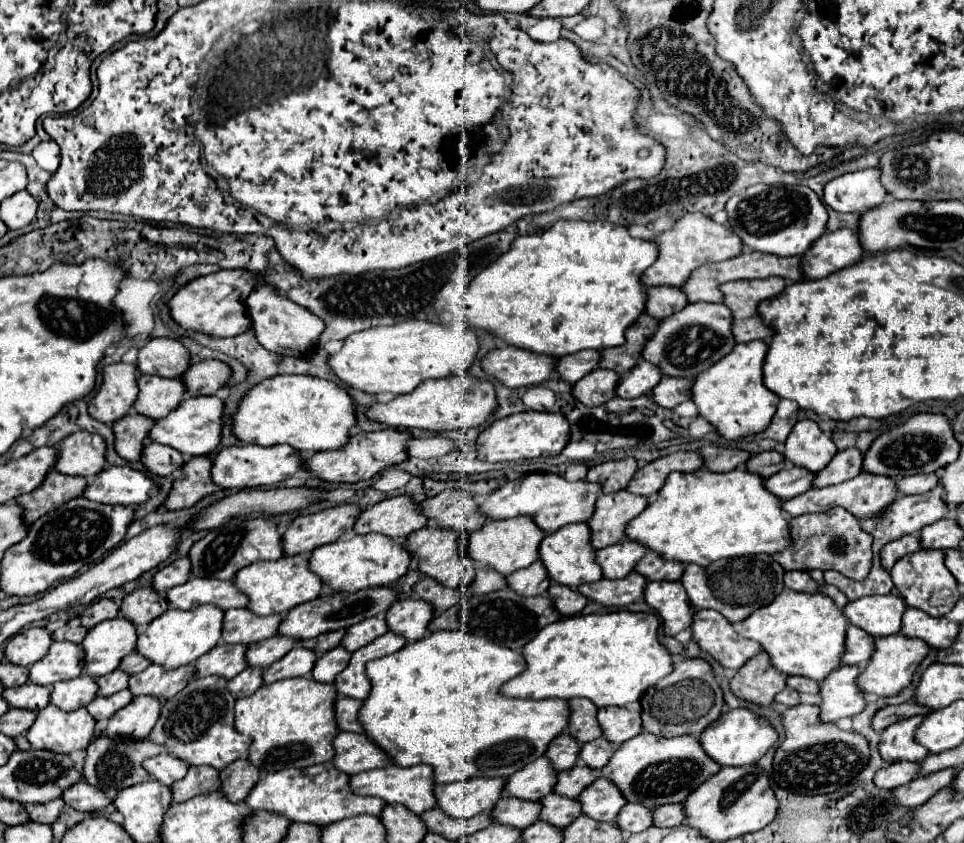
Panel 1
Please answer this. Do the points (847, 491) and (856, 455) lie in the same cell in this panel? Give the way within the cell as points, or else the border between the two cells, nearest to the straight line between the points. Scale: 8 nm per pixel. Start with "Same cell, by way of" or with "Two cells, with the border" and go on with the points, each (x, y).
Two cells, with the border (813, 487), (825, 488), (826, 486), (835, 486), (836, 484), (841, 484), (842, 482), (850, 480), (850, 478), (855, 478), (862, 471)

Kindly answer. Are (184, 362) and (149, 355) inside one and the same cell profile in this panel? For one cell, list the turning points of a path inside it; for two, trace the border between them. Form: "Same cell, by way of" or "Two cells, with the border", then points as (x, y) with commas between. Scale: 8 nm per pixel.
Same cell, by way of (167, 352)

